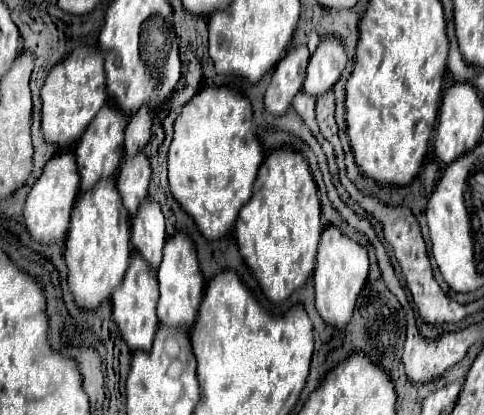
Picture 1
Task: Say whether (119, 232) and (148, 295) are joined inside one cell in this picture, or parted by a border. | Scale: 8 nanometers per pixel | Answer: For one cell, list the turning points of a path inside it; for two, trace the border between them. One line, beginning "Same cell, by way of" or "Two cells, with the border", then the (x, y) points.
Two cells, with the border (110, 303), (114, 291), (122, 284), (123, 278), (125, 277), (126, 271), (128, 270), (133, 252)

